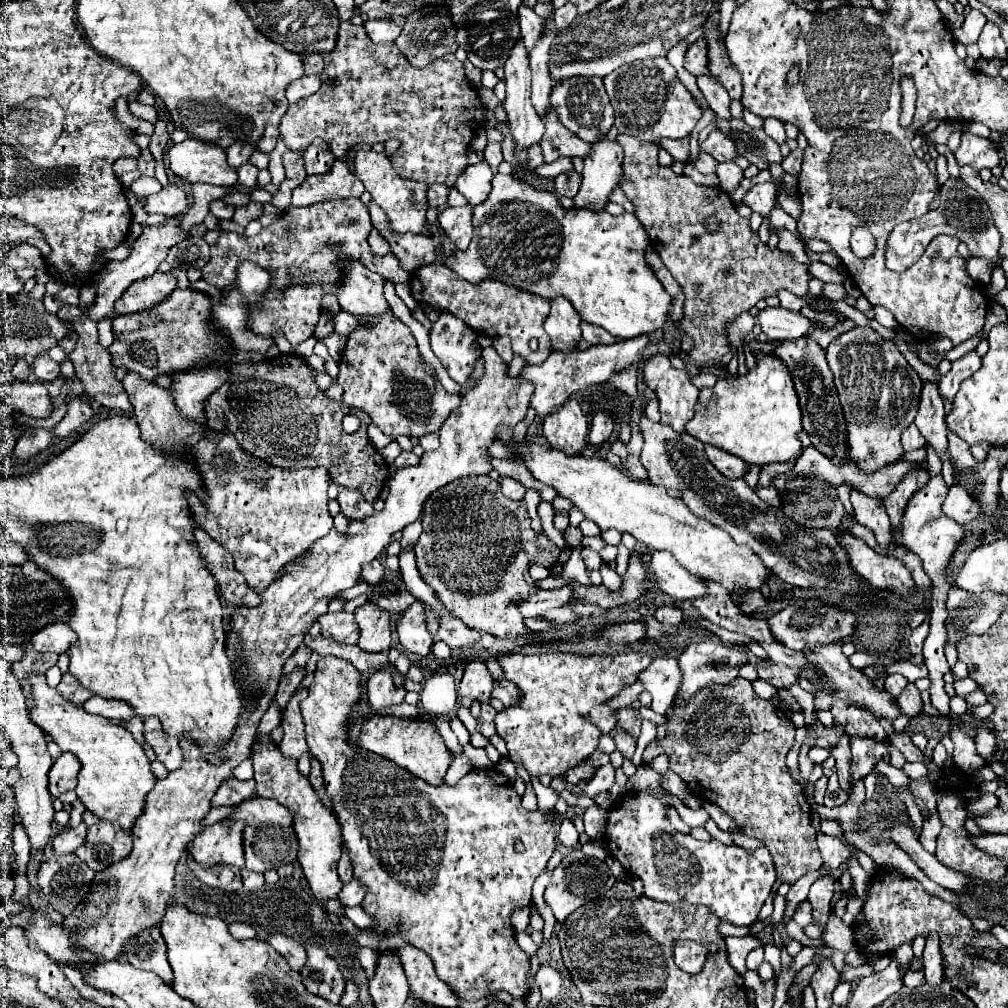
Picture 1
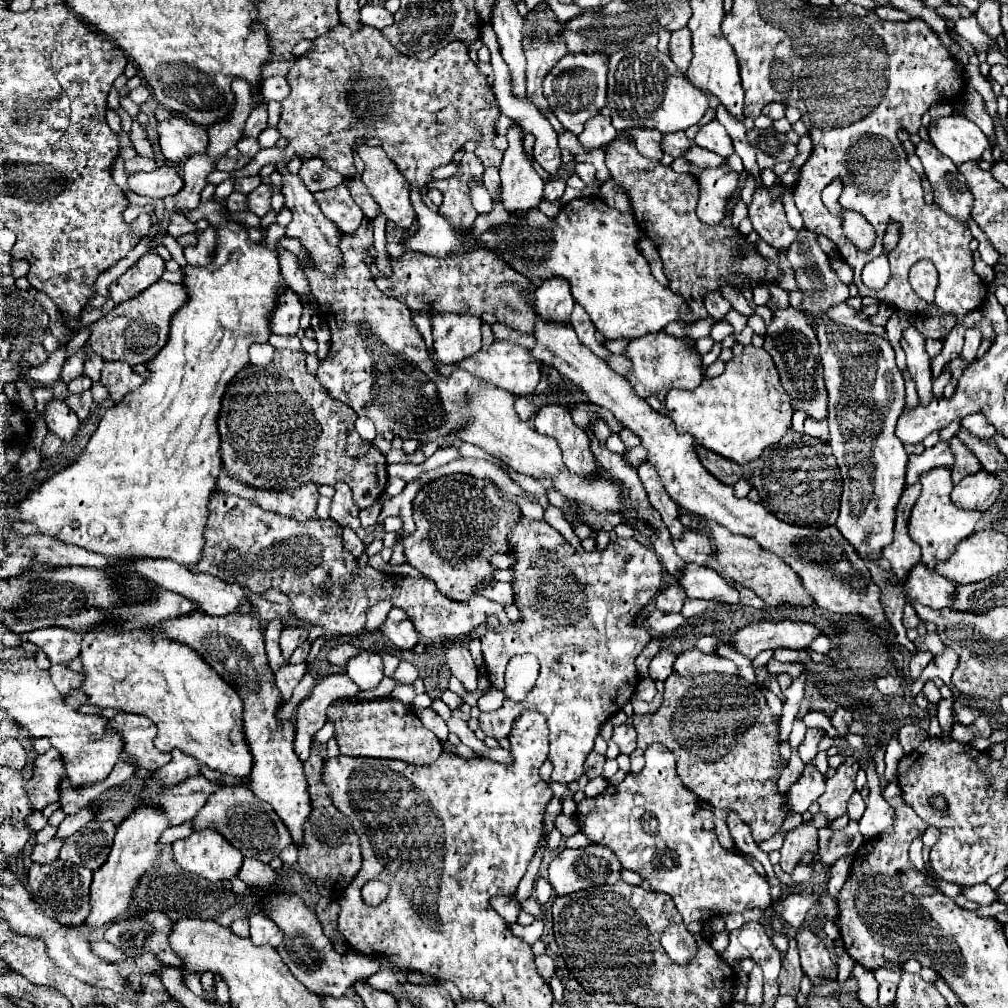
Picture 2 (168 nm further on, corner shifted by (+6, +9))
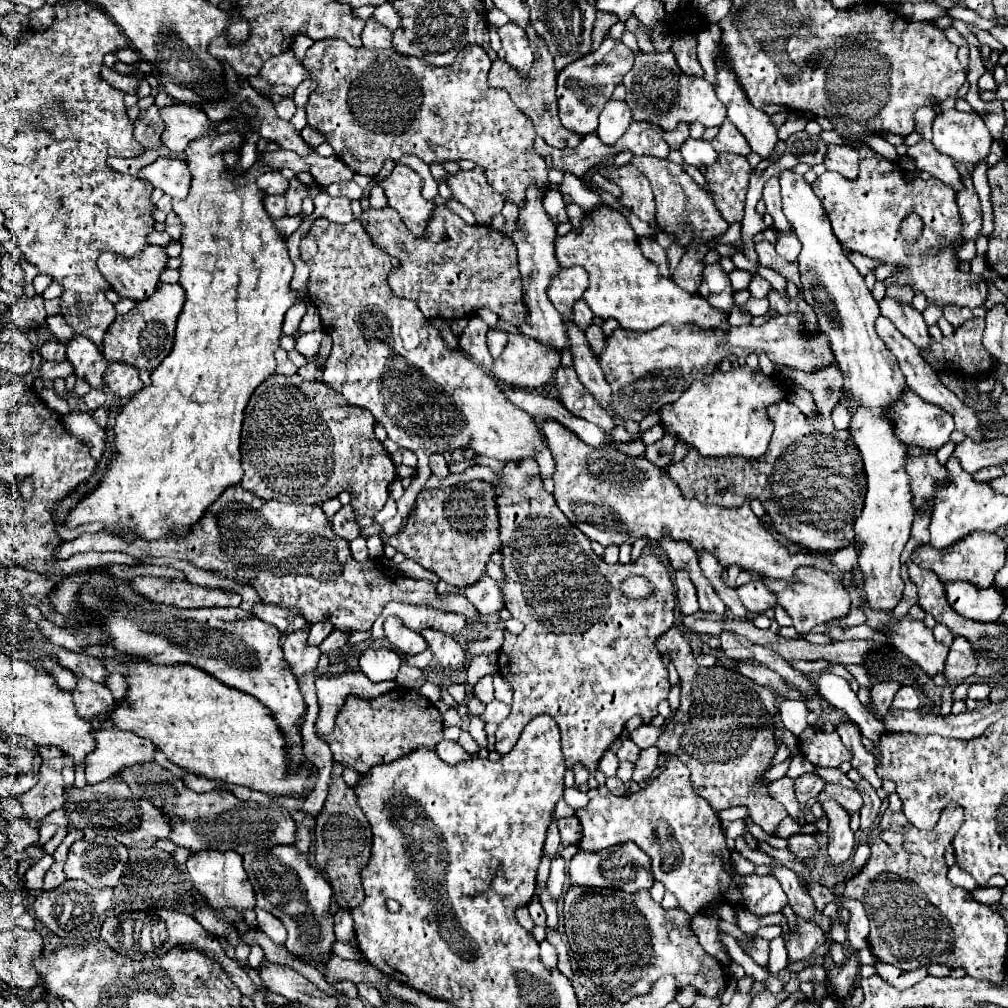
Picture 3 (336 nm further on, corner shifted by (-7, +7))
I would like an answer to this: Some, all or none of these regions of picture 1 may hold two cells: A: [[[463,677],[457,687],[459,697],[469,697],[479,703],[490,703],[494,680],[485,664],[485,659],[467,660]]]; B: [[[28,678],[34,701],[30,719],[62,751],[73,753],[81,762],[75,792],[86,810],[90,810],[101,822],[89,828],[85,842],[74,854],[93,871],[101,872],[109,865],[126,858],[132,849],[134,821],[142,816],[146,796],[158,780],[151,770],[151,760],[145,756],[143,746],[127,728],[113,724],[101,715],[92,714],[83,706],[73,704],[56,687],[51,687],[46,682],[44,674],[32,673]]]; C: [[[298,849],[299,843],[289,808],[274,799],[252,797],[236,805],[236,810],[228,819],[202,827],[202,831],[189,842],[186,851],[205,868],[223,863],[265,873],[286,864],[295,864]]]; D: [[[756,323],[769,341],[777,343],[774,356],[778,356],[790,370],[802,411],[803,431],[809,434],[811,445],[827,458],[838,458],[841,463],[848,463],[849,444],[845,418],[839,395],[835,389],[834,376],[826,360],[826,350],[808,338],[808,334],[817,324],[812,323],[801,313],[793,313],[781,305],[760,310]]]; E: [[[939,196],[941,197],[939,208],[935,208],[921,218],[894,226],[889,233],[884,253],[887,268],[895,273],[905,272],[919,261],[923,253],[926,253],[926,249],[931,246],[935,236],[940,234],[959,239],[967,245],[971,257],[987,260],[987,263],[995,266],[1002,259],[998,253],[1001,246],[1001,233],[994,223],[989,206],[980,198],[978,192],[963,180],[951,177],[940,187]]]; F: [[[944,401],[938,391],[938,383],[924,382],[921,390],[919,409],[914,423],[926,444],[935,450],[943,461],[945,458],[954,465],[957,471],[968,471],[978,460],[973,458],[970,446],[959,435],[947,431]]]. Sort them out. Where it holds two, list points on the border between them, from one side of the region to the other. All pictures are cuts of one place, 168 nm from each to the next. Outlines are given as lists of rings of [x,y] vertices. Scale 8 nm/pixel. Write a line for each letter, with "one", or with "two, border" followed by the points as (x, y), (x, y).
A: one
B: two, border (101, 821), (116, 823), (125, 831), (131, 833)
C: two, border (227, 819), (239, 818), (245, 824), (241, 833), (245, 866)
D: two, border (807, 336), (782, 340), (777, 343)
E: one
F: two, border (947, 431), (945, 433), (946, 446), (954, 464)

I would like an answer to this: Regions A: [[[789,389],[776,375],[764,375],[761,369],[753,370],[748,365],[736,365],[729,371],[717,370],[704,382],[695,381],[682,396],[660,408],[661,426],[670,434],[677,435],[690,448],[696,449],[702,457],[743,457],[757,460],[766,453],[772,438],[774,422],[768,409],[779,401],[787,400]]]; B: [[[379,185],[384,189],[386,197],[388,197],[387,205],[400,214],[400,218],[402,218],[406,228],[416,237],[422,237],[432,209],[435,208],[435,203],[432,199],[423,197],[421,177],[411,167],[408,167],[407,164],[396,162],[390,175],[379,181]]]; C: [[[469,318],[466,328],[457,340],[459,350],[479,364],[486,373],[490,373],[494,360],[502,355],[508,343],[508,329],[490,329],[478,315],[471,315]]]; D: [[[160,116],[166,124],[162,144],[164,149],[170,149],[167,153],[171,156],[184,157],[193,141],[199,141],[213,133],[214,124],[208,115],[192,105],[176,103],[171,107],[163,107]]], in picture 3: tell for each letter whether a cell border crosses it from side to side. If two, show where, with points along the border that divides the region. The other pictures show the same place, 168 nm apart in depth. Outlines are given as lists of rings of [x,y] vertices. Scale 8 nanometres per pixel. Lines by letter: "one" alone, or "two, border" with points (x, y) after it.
A: one
B: one
C: two, border (489, 328), (486, 333), (486, 346), (494, 359)
D: one

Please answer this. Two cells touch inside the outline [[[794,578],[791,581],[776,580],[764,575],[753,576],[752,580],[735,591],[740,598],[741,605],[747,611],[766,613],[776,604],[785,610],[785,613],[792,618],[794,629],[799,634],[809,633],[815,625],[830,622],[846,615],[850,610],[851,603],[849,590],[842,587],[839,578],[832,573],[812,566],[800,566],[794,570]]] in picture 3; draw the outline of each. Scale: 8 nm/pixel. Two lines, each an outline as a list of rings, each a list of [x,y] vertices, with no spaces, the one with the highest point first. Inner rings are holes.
[[[800,566],[794,570],[794,578],[791,581],[776,580],[764,575],[756,576],[764,583],[769,591],[776,597],[777,604],[792,618],[794,629],[799,634],[809,633],[815,625],[830,622],[846,615],[851,603],[849,590],[842,587],[839,578],[832,573],[812,566]]]
[[[753,576],[751,581],[741,587],[736,587],[735,591],[740,598],[741,605],[744,605],[747,611],[764,614],[777,604],[774,593],[769,591],[756,576]]]

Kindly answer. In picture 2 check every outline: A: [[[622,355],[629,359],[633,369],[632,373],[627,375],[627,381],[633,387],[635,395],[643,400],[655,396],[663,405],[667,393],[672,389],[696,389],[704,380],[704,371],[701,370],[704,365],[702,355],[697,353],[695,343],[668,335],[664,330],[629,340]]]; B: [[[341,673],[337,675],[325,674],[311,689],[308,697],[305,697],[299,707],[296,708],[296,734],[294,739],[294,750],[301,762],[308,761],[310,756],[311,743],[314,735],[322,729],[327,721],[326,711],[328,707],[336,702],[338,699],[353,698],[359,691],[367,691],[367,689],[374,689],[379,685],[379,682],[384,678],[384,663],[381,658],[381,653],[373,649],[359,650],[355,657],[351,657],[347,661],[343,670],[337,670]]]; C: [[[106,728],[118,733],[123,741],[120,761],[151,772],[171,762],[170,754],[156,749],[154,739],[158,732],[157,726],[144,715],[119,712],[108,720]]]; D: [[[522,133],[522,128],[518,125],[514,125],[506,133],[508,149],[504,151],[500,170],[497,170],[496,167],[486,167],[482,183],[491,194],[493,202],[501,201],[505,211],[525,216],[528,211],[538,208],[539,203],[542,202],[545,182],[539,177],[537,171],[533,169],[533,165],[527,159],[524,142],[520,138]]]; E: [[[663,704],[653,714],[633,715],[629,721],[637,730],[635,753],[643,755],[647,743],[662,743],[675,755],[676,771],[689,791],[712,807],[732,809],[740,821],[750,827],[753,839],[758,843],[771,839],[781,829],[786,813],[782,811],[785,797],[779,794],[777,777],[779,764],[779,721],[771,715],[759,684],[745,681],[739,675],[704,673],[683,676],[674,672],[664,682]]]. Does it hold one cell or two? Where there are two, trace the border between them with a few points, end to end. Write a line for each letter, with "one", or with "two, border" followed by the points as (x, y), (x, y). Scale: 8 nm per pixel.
A: one
B: two, border (342, 670), (352, 680), (360, 690)
C: one
D: two, border (499, 170), (499, 198), (501, 200)
E: one

